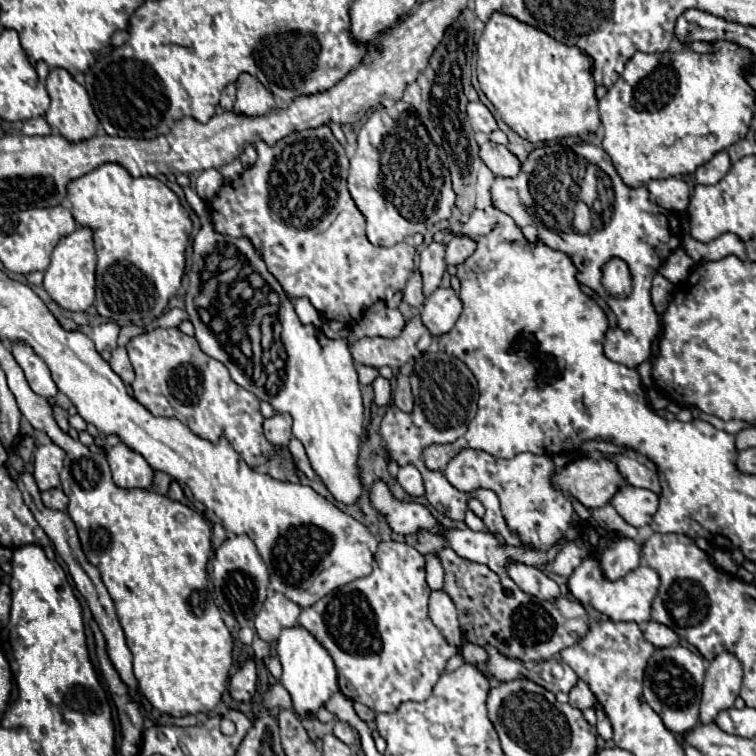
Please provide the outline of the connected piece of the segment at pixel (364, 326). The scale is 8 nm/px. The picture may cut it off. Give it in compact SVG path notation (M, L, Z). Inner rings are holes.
M383 301L365 309L363 317L353 327L353 337L397 337L405 325L399 309L389 309Z

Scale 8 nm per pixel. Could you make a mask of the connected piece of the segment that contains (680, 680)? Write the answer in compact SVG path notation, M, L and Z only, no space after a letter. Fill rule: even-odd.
M663 647L655 649L649 657L645 669L643 697L651 705L651 709L663 719L665 727L673 733L685 733L699 723L699 703L701 703L701 685L703 685L705 665L703 657L691 653L687 647Z

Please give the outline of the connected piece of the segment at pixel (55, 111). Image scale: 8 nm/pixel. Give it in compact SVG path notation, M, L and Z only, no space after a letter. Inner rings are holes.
M61 67L49 69L49 75L45 79L45 87L47 87L47 93L51 97L51 105L45 113L45 119L51 127L55 127L69 141L83 141L83 139L89 139L97 133L99 119L93 111L89 95L87 95L85 87L79 85L65 69L61 69Z

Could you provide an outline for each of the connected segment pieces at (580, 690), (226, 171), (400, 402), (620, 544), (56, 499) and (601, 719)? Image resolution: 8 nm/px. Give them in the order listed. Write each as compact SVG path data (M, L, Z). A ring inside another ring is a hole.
M579 681L575 685L575 689L569 693L569 705L577 707L581 711L595 705L595 695L591 693L591 689L589 689L589 685L585 681Z
M235 159L233 163L229 163L229 165L223 165L221 169L219 169L219 173L225 177L225 179L229 179L229 181L235 181L241 173L243 173L243 165L241 165L241 161L239 159Z
M397 375L397 387L395 387L395 395L393 395L393 403L405 411L411 413L413 411L413 393L409 387L409 377L407 375Z
M629 537L609 541L601 555L601 565L607 579L621 579L625 573L641 565L641 545Z
M57 487L57 489L49 489L49 491L43 491L41 493L41 499L43 499L43 505L49 507L49 509L57 509L57 511L65 511L67 509L67 495Z
M601 707L597 709L597 733L599 733L605 741L609 741L609 739L613 737L611 723L609 723L609 719L607 719L607 715L605 715L605 711L603 711Z

